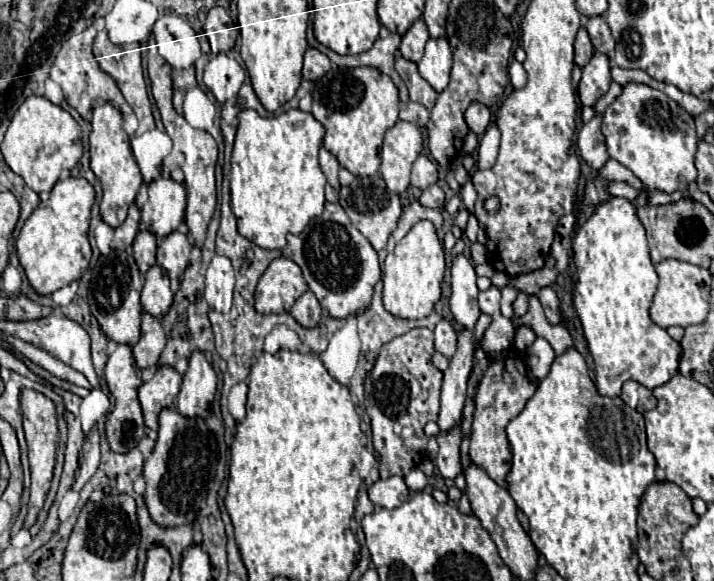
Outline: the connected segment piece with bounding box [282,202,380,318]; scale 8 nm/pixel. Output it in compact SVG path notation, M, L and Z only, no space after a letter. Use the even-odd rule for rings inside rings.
M326 202L324 212L310 220L302 234L288 236L288 244L282 254L300 266L308 288L316 294L320 306L328 310L332 318L348 318L368 308L372 288L380 280L378 254L372 244L352 226L340 204Z

